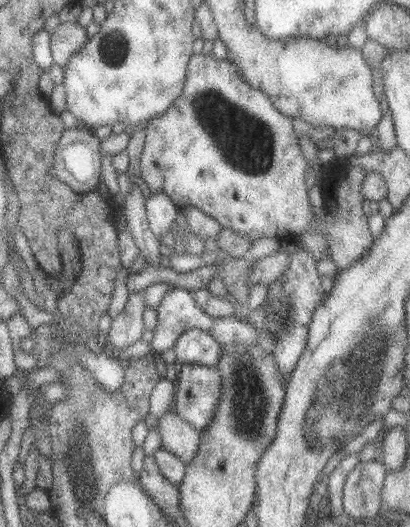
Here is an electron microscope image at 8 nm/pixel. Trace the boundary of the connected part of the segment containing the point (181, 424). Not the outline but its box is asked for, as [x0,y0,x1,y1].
[157,410,199,465]

